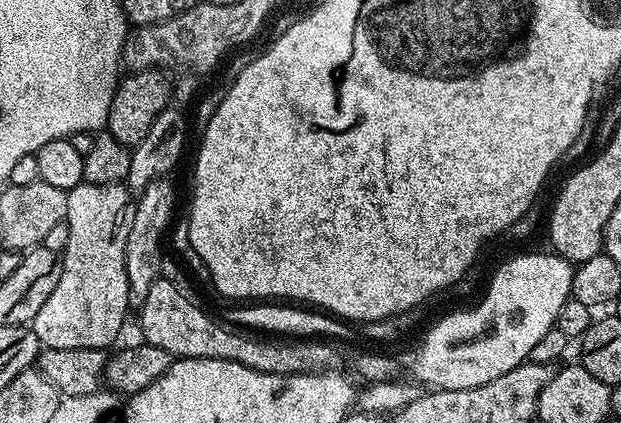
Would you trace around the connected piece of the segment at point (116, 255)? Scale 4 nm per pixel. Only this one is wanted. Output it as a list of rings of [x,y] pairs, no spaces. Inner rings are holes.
[[[82,183],[77,188],[72,188],[68,192],[68,218],[67,225],[70,230],[70,242],[66,242],[66,250],[62,253],[60,265],[62,274],[58,278],[58,286],[42,302],[42,310],[38,310],[36,317],[32,319],[30,325],[32,333],[39,338],[44,348],[57,348],[58,350],[74,350],[75,348],[103,348],[107,349],[108,344],[112,344],[120,336],[120,331],[124,328],[124,319],[128,316],[130,305],[128,303],[128,279],[126,278],[126,238],[130,234],[130,222],[132,221],[132,210],[134,207],[134,196],[123,183],[114,183],[106,185],[92,185]]]

